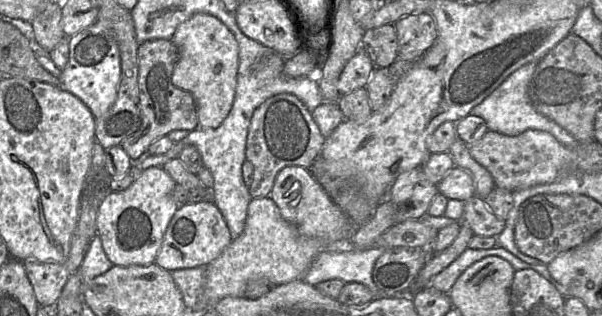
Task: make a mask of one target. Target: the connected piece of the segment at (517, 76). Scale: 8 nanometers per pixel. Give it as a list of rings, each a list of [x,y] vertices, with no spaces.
[[[531,62],[514,71],[489,96],[475,106],[471,114],[482,118],[490,131],[517,136],[527,130],[541,130],[553,135],[565,147],[575,149],[579,143],[574,137],[557,123],[538,113],[530,102],[528,85],[537,65],[538,62]]]

